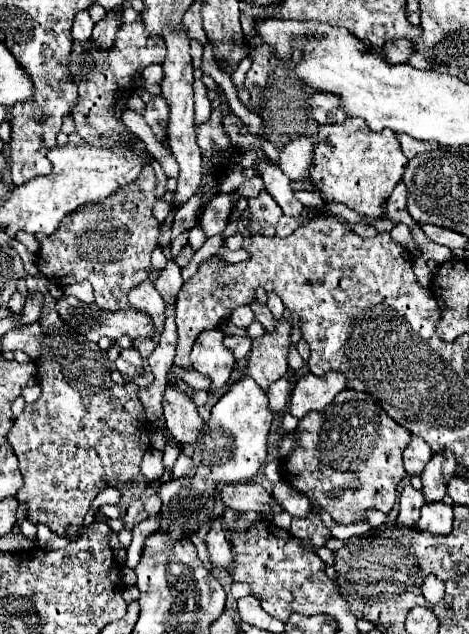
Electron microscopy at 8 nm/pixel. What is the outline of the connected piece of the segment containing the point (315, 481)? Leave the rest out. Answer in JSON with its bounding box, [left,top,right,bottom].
[281,390,411,548]

